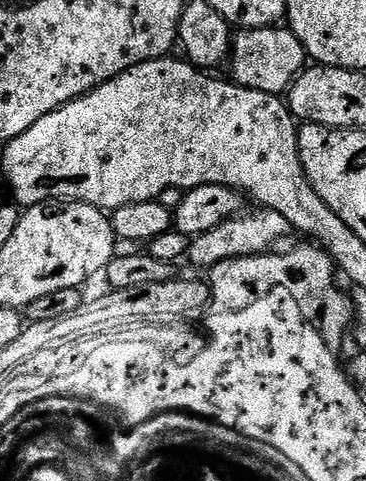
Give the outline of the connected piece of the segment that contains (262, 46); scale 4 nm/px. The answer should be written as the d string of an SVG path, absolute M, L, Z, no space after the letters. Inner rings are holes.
M289 28L242 30L232 42L233 81L239 86L265 94L285 95L308 66L308 55Z

